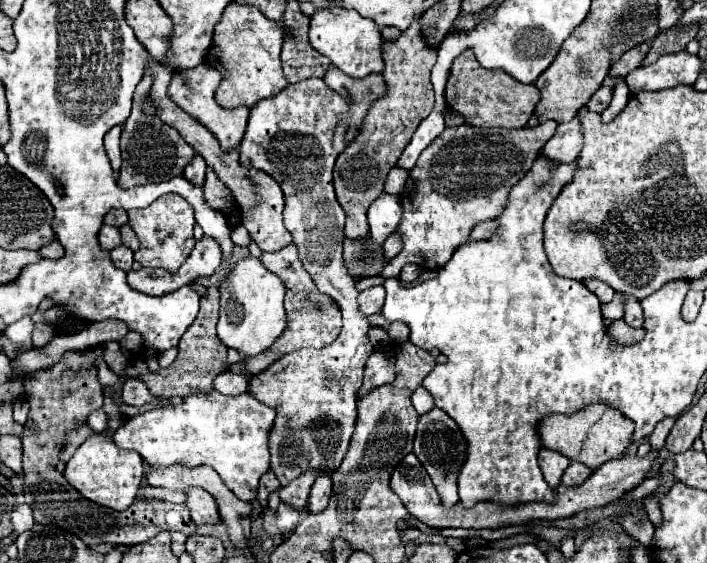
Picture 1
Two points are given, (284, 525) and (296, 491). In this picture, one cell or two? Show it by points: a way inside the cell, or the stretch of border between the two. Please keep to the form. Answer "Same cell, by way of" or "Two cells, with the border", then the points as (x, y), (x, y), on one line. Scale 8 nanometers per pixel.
Two cells, with the border (281, 504), (288, 505), (288, 507), (291, 507), (293, 510), (296, 511), (301, 511), (302, 509), (306, 508)

